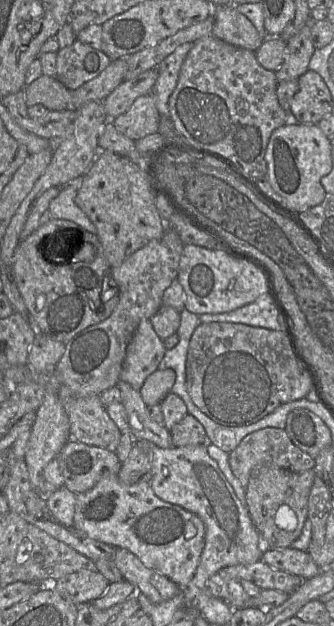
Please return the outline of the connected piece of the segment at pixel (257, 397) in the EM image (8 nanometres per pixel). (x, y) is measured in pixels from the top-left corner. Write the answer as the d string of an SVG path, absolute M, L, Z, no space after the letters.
M201 323L194 331L186 359L186 390L194 405L212 421L222 426L251 425L280 405L306 398L312 382L296 361L285 330L248 326L240 323Z

